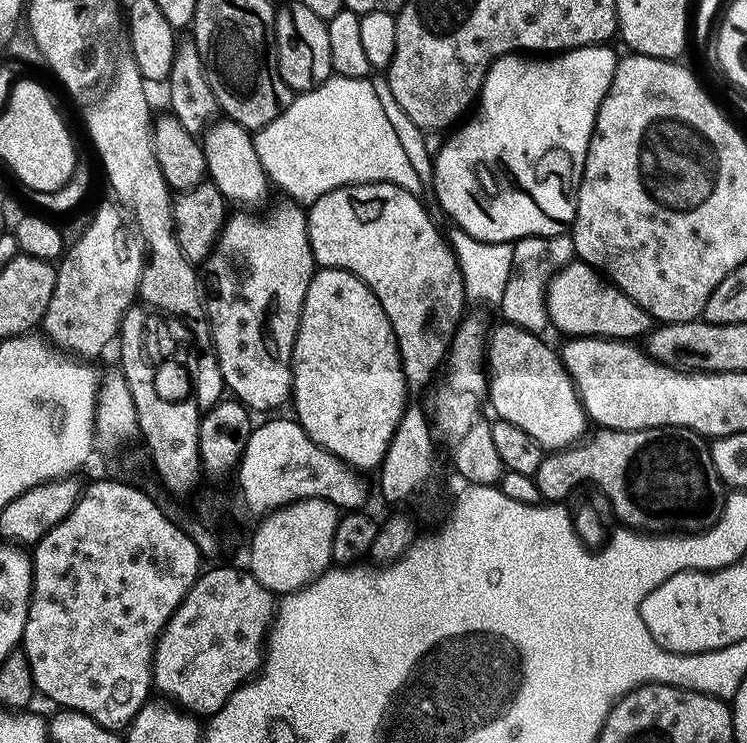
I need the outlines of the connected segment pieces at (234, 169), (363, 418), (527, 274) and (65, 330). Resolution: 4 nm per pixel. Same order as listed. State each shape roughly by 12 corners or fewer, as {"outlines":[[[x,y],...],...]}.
{"outlines":[[[227,118],[202,136],[207,179],[236,206],[270,181],[253,133]],[[321,267],[292,351],[315,444],[379,469],[410,389],[376,295]],[[572,237],[515,241],[498,312],[543,333],[553,276],[573,260]],[[104,204],[59,261],[43,335],[80,358],[117,339],[144,238]]]}

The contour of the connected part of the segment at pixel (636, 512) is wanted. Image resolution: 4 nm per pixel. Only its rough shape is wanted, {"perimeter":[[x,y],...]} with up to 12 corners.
{"perimeter":[[605,428],[545,455],[545,501],[587,482],[623,527],[716,525],[726,485],[688,428]]}

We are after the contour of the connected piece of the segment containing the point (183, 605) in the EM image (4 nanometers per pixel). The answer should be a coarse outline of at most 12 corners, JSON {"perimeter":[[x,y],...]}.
{"perimeter":[[201,571],[160,631],[152,683],[211,718],[261,671],[274,596]]}

